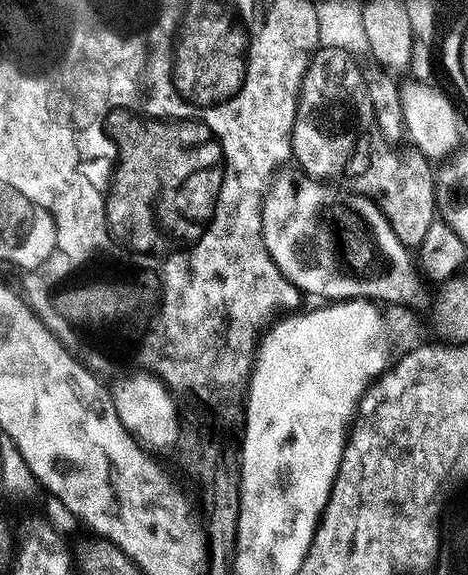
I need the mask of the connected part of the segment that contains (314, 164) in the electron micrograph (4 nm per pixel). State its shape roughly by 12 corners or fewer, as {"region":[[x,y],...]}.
{"region":[[343,50],[311,55],[291,152],[348,178],[397,240],[437,221],[430,161],[379,131],[367,78]]}

